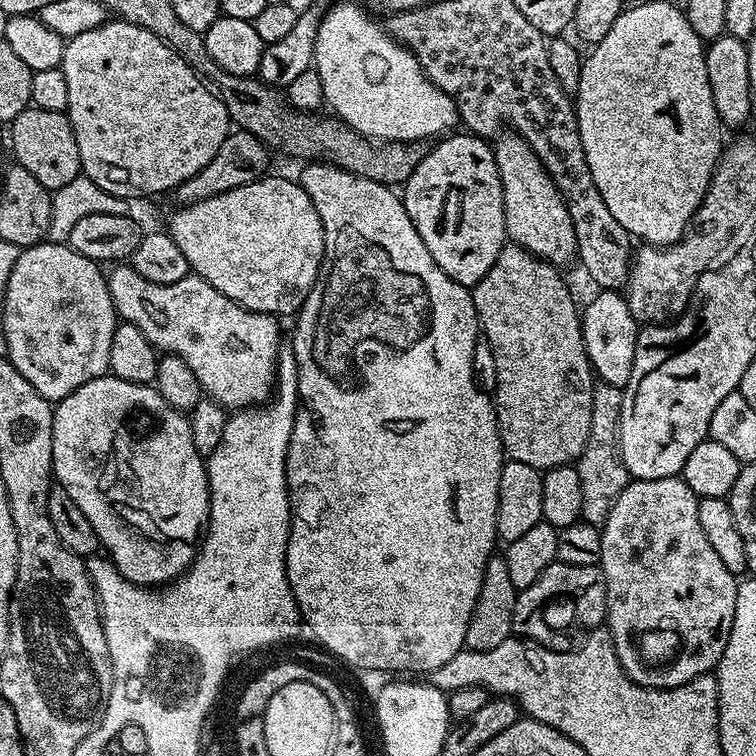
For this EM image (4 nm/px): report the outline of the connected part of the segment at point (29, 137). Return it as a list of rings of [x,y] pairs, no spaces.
[[[30,106],[22,110],[18,118],[11,120],[10,128],[15,163],[30,170],[30,174],[34,174],[34,178],[38,178],[38,182],[42,182],[42,186],[49,192],[57,192],[59,188],[82,175],[78,142],[74,138],[72,123],[65,113]]]

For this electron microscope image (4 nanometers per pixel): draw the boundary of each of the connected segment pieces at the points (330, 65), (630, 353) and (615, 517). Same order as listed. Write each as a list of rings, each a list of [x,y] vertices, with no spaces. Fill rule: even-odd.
[[[336,4],[321,15],[316,25],[314,67],[318,78],[322,78],[324,104],[332,107],[329,109],[358,135],[367,136],[369,140],[424,142],[427,136],[439,137],[457,127],[460,115],[456,103],[428,80],[409,48],[396,43],[381,25],[379,28],[374,21],[368,20],[367,14],[356,4]]]
[[[600,290],[595,294],[597,296],[588,305],[583,305],[580,318],[588,361],[599,383],[601,380],[616,390],[623,390],[630,382],[630,370],[634,370],[638,325],[634,314],[630,314],[627,299],[619,291]]]
[[[667,476],[653,480],[629,479],[628,485],[618,494],[618,502],[610,510],[606,522],[602,525],[602,558],[599,569],[604,573],[604,610],[606,613],[606,627],[612,635],[614,650],[626,670],[626,674],[634,682],[647,688],[677,688],[690,683],[694,678],[707,676],[715,669],[722,658],[722,650],[726,650],[726,642],[730,638],[730,626],[734,626],[734,602],[736,601],[737,577],[718,558],[714,546],[710,546],[706,533],[702,530],[702,522],[698,522],[699,499],[690,490],[690,486],[680,476]]]

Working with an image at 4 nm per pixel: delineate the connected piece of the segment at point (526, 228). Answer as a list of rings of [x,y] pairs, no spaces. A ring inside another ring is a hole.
[[[508,130],[495,141],[494,151],[502,182],[504,230],[507,239],[547,264],[565,266],[571,260],[575,261],[578,253],[574,222],[570,222],[570,210],[566,210],[562,194],[554,186],[550,174],[544,169],[534,150],[519,134]]]

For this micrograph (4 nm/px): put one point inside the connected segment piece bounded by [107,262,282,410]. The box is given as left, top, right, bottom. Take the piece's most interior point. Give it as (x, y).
(232, 351)

